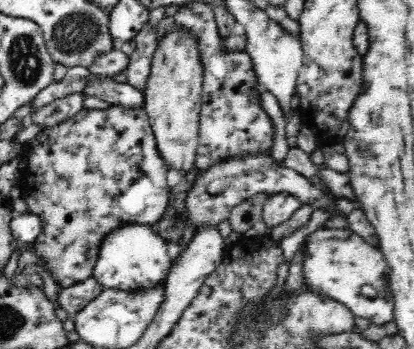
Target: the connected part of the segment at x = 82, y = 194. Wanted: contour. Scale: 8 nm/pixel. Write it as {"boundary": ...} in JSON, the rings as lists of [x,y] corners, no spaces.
{"boundary":[[[114,105],[106,110],[83,109],[69,120],[42,127],[32,143],[25,142],[21,148],[17,158],[25,160],[25,166],[19,172],[17,187],[27,204],[27,212],[36,214],[42,222],[41,234],[30,249],[45,261],[45,270],[61,289],[93,277],[98,250],[109,233],[129,222],[152,226],[161,220],[167,208],[170,197],[167,165],[157,150],[143,108],[127,110]]]}

